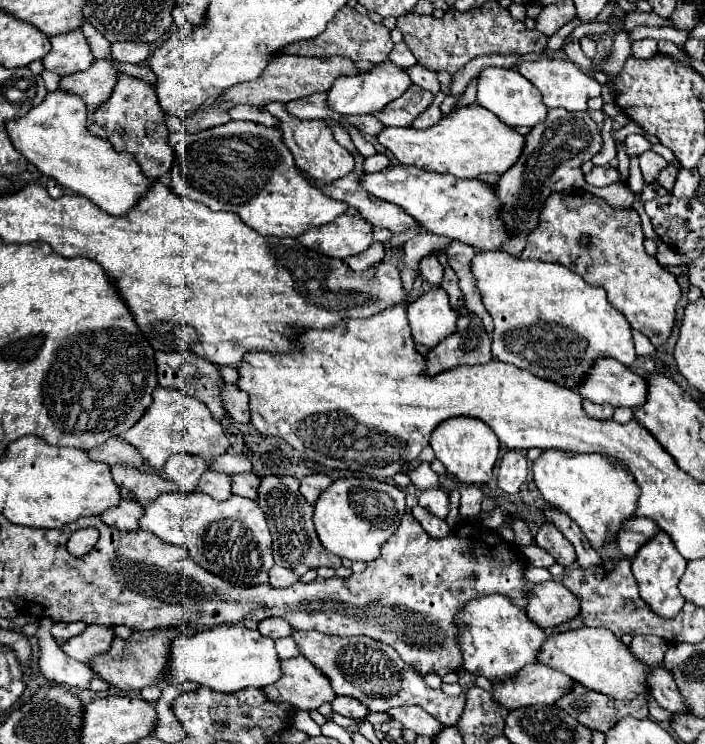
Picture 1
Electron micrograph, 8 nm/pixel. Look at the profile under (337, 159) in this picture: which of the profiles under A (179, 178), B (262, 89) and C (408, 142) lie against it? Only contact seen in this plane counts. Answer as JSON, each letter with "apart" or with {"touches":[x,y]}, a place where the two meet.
{"A":{"touches":[287,147]},"B":{"touches":[276,101]},"C":"apart"}

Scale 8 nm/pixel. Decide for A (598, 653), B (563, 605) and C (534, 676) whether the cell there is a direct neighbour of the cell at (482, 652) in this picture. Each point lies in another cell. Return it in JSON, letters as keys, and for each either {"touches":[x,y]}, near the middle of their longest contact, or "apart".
{"A":{"touches":[541,649]},"B":{"touches":[533,621]},"C":{"touches":[516,674]}}

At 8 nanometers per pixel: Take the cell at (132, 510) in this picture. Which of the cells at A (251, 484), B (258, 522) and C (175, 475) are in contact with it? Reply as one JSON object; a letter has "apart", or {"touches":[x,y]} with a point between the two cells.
{"A":"apart","B":{"touches":[140,518]},"C":"apart"}

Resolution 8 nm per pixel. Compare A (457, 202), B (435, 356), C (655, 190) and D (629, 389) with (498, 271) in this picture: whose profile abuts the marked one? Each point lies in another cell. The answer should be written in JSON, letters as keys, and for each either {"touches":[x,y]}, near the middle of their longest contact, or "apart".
{"A":{"touches":[487,250]},"B":{"touches":[491,347]},"C":"apart","D":{"touches":[597,361]}}

